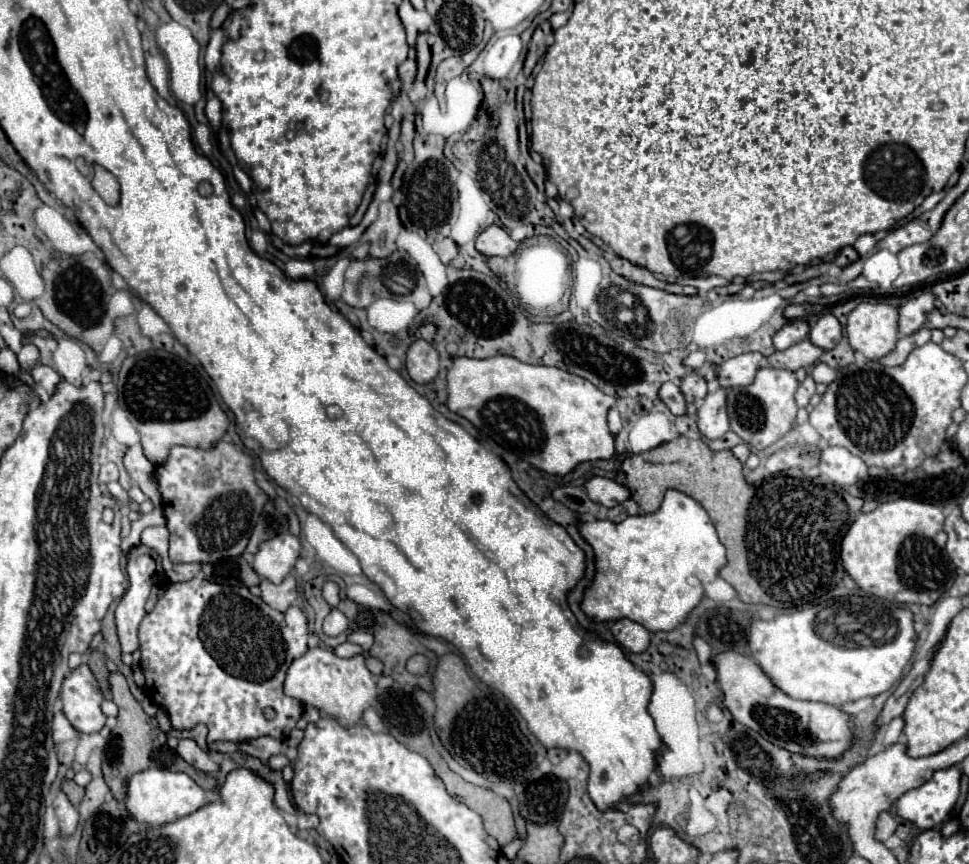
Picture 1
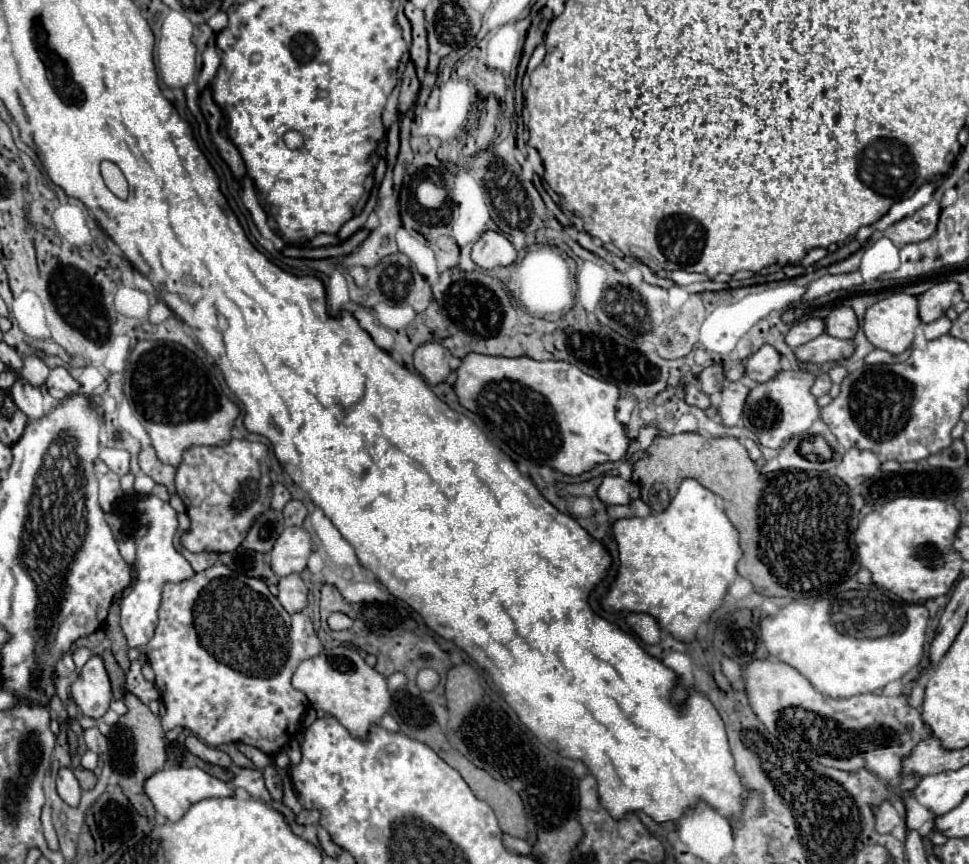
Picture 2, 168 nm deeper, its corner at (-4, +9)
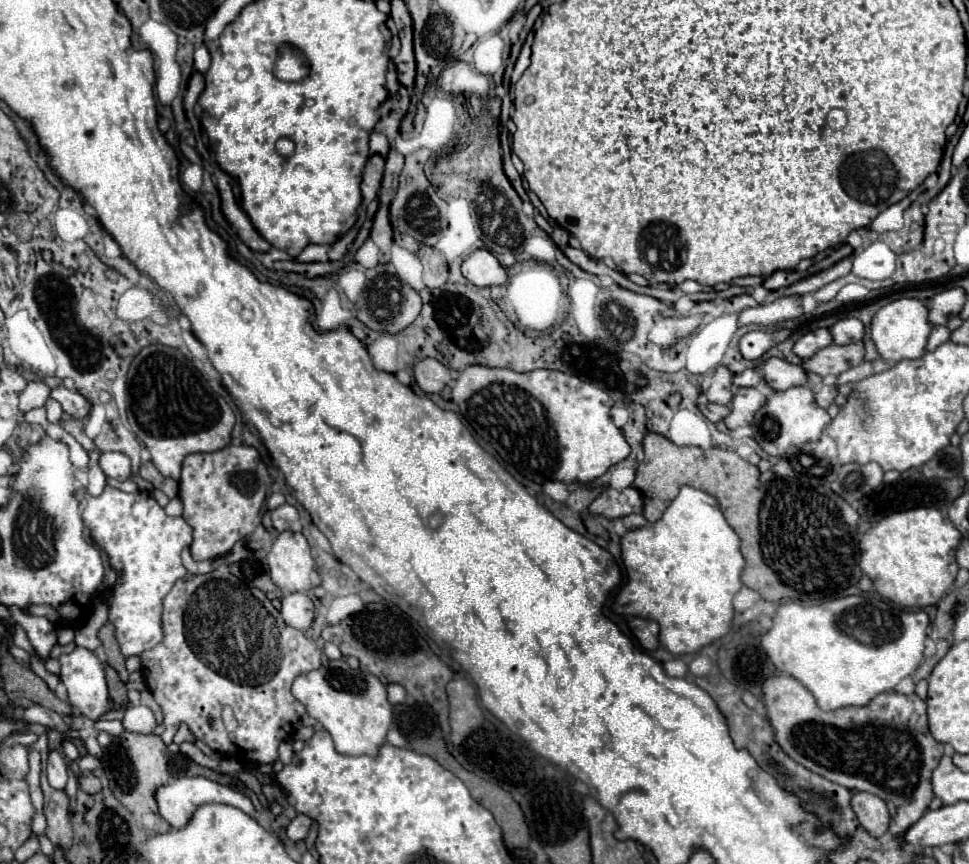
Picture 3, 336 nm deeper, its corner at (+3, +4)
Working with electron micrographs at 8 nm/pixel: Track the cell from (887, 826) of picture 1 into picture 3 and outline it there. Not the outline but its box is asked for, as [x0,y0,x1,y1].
[852,792,890,838]

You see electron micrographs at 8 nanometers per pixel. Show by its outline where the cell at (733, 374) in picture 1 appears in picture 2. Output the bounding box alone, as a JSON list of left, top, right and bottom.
[745,345,781,383]

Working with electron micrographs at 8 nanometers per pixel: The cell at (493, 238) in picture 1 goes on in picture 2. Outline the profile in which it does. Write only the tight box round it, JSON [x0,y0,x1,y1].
[471,231,517,269]

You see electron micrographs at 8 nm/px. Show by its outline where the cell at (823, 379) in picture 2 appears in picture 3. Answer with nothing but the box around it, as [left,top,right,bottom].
[814,384,838,408]

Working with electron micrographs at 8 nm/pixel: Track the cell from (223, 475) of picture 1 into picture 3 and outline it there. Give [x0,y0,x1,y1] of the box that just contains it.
[178,444,270,560]

